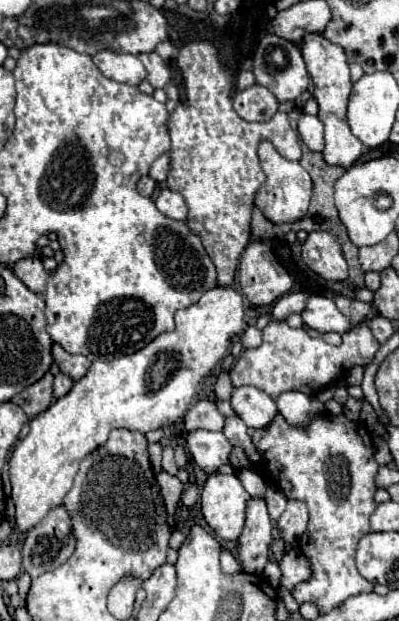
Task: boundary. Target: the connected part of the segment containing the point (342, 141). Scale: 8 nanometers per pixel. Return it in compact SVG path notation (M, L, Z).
M307 34L305 42L301 46L301 54L305 58L309 76L313 80L313 98L319 104L317 118L325 124L325 150L323 160L329 166L343 166L349 168L363 150L363 144L357 136L351 134L351 128L347 124L347 98L351 94L351 80L349 80L349 64L345 58L345 52L341 46L331 44L321 34Z

